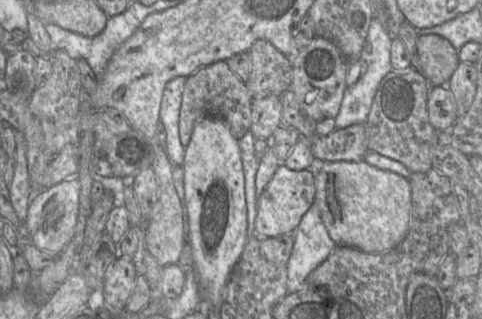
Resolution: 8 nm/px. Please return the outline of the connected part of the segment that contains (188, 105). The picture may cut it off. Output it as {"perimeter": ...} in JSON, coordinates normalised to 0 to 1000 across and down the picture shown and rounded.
{"perimeter":[[[450,191],[388,241],[373,339],[371,426],[376,451],[390,458],[405,392],[427,367],[463,373],[492,439],[519,408],[525,301],[510,263],[475,213],[469,191]]]}

